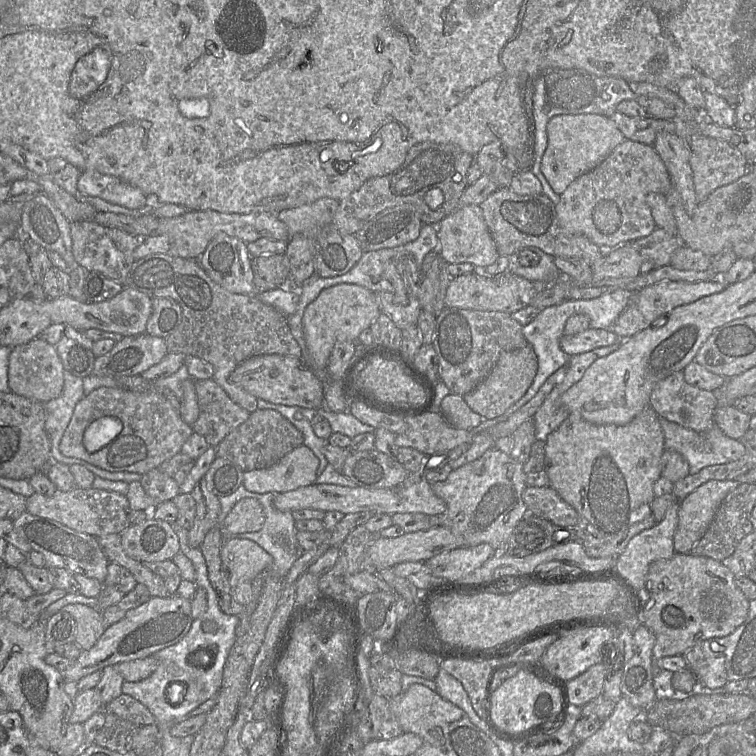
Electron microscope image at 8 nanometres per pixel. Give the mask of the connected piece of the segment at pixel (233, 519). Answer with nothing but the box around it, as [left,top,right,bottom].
[223,498,265,534]

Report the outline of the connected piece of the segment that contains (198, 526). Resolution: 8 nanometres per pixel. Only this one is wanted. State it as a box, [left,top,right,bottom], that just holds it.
[188,477,220,548]

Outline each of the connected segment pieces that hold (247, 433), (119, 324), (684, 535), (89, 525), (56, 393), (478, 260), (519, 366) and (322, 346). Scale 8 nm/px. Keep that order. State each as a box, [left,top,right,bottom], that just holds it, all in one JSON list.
[[216,409,303,472],[47,287,152,337],[673,480,738,554],[26,487,130,537],[8,337,64,403],[437,205,500,269],[463,343,538,418],[302,284,381,371]]

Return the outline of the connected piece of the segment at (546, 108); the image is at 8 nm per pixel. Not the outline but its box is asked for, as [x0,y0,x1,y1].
[531,69,637,205]

